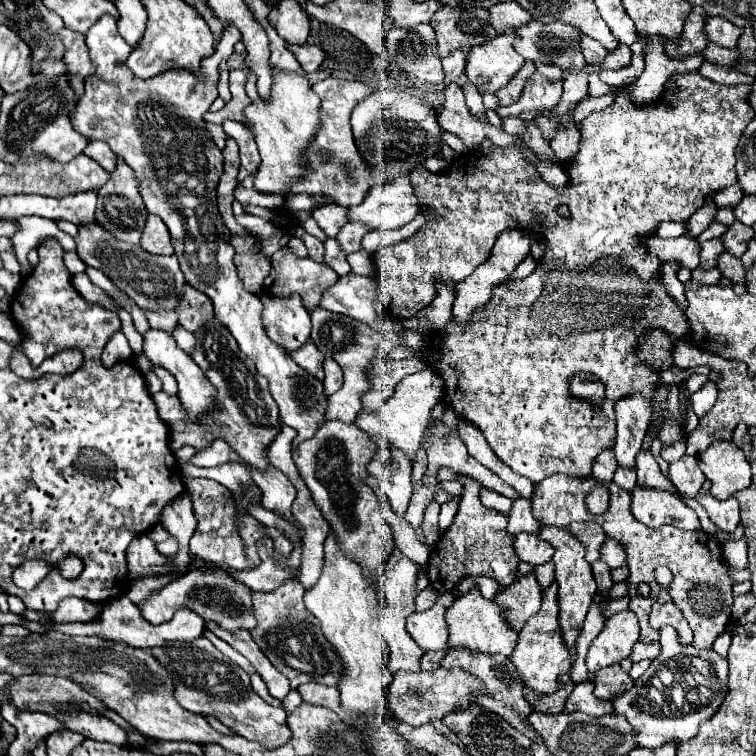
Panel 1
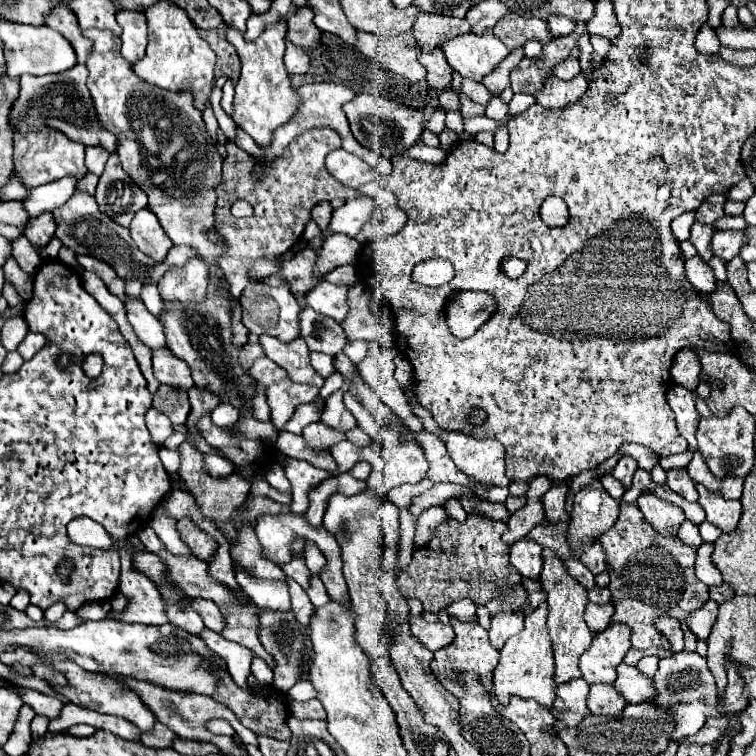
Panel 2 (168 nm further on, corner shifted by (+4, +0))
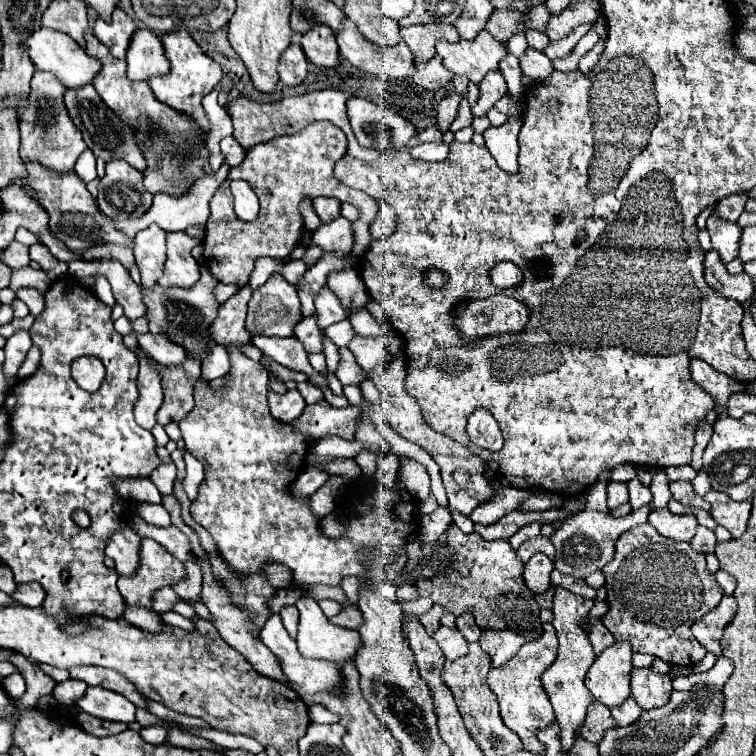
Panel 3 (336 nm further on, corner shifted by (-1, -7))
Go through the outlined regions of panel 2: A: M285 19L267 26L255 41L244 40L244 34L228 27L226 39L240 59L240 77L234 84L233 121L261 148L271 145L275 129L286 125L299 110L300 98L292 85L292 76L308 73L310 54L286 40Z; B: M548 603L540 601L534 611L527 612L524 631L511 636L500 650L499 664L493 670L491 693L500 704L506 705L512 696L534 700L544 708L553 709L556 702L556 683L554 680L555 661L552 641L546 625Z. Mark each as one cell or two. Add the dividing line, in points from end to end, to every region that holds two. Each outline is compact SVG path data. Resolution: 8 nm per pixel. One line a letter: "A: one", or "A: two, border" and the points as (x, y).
A: two, border (286, 40), (283, 65), (291, 76)
B: one

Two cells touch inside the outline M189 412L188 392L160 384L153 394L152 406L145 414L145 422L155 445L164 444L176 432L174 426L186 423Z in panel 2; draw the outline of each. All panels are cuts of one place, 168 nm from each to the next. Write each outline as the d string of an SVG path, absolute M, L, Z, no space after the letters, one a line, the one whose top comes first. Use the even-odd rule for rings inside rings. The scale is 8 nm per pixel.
M160 384L157 392L153 394L152 407L167 415L174 426L183 425L190 412L188 392L181 392L171 386Z
M152 406L146 411L145 422L151 433L151 440L157 446L164 444L164 441L176 432L174 431L174 424L171 423L169 417L163 415Z

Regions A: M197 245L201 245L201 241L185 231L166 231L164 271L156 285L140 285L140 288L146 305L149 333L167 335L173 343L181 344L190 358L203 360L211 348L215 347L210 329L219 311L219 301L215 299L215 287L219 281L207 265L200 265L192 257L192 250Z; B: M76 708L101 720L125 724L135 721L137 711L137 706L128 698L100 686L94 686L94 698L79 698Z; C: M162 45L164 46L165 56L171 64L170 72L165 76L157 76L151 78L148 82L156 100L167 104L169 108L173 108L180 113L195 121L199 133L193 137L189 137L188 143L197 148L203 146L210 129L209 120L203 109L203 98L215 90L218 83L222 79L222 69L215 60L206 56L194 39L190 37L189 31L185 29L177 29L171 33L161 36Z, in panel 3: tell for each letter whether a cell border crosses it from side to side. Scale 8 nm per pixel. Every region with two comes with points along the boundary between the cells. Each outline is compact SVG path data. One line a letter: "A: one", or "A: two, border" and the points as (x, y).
A: two, border (200, 265), (200, 277), (190, 287), (166, 287), (157, 283)
B: one
C: one

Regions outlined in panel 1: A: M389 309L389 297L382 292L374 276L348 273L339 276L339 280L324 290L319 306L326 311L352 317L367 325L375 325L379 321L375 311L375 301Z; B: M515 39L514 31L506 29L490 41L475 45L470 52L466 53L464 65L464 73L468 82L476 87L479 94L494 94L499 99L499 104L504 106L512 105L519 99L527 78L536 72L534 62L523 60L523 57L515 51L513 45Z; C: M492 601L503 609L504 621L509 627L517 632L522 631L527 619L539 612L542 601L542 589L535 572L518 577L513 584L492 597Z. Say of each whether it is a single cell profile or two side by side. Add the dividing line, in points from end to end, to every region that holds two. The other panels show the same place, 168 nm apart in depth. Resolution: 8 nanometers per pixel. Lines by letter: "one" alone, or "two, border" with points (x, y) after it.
A: one
B: two, border (524, 60), (510, 79), (494, 94)
C: one

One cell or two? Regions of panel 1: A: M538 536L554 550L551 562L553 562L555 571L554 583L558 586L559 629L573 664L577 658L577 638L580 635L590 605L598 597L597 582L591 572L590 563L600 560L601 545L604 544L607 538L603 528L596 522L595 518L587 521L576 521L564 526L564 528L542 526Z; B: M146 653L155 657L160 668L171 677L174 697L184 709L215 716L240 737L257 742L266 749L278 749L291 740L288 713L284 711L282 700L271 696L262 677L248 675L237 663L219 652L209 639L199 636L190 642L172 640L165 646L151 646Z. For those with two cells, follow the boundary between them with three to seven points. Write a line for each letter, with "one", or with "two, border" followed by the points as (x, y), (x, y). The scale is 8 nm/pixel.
A: two, border (563, 529), (573, 535), (583, 545), (584, 558), (589, 563)
B: two, border (250, 675), (249, 682), (252, 689), (270, 704), (282, 708)

